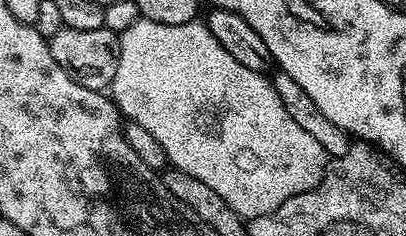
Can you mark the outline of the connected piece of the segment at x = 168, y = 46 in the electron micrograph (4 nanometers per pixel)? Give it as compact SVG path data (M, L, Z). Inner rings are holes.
M142 19L127 27L127 31L123 31L119 36L121 38L119 67L115 71L115 79L111 86L113 104L128 120L139 123L139 127L144 127L159 142L159 147L163 147L165 152L165 160L172 168L183 171L187 175L195 175L195 179L207 183L207 187L211 187L211 191L216 191L226 201L227 207L234 209L242 219L267 215L283 203L287 203L287 199L295 195L303 195L303 191L317 188L317 184L323 180L327 164L323 147L319 147L316 139L308 131L303 131L303 127L299 127L299 123L295 123L291 115L287 115L287 107L283 107L283 99L279 99L272 80L265 73L256 73L251 71L251 67L243 67L243 63L238 63L232 55L223 51L223 43L219 43L219 39L215 39L215 35L211 35L211 31L200 20L182 25L161 26L154 21Z

